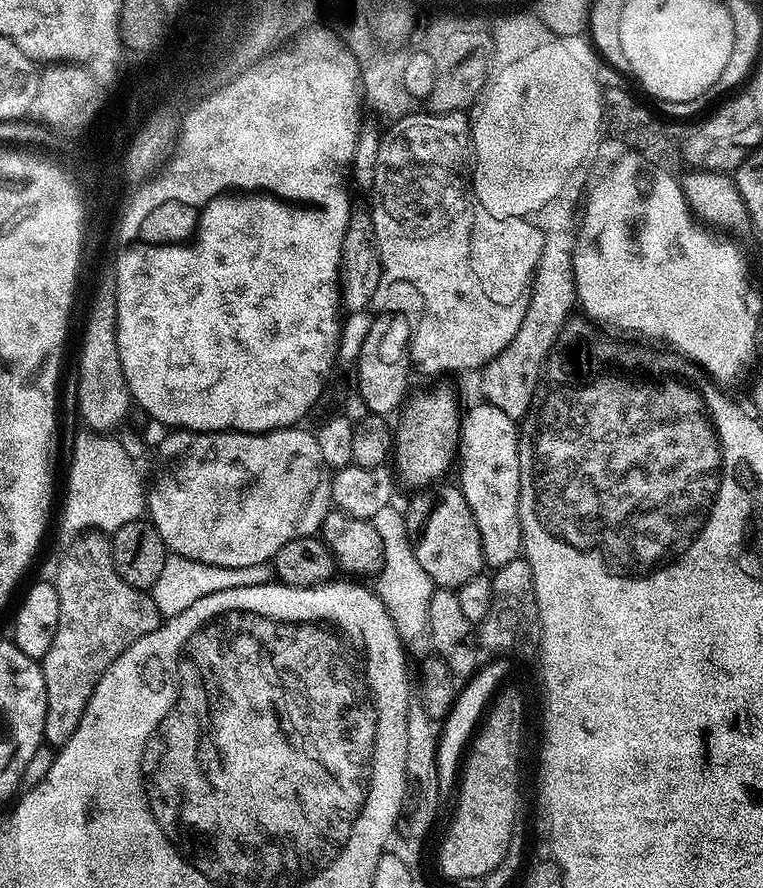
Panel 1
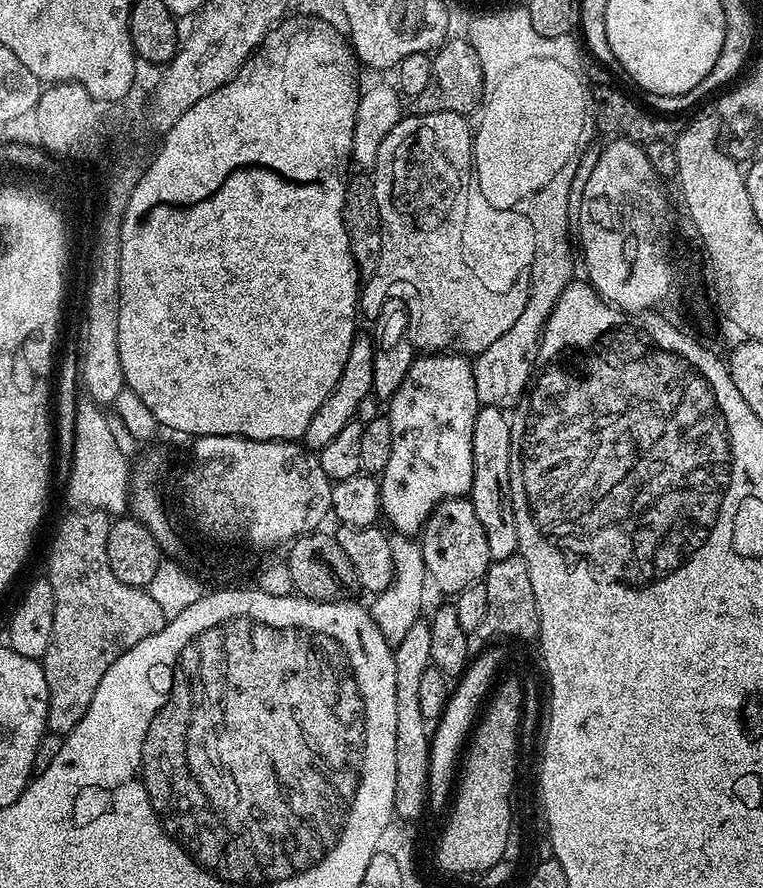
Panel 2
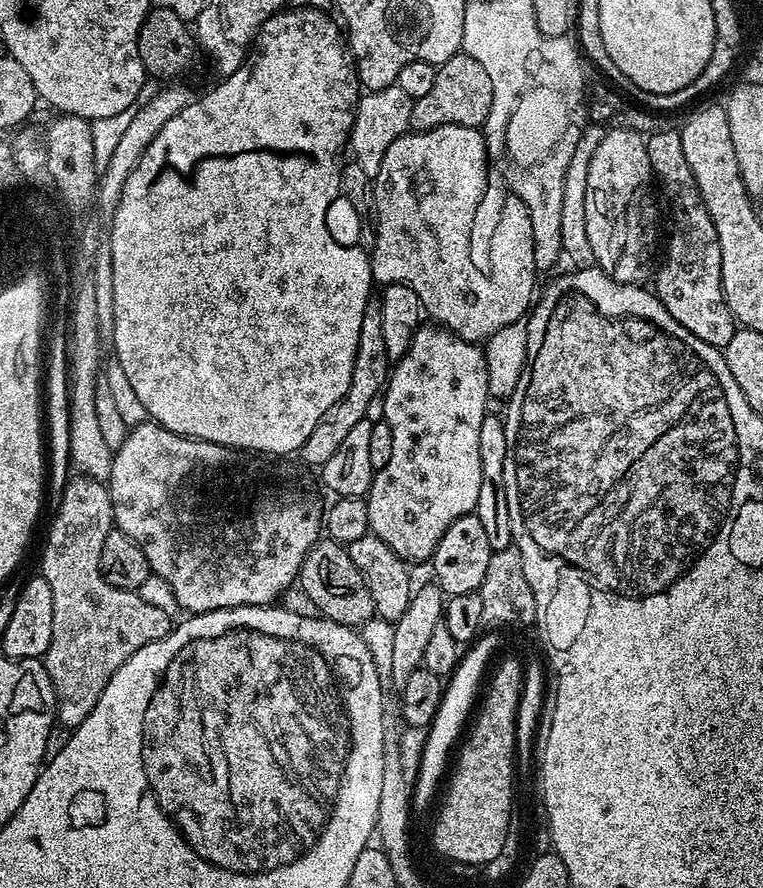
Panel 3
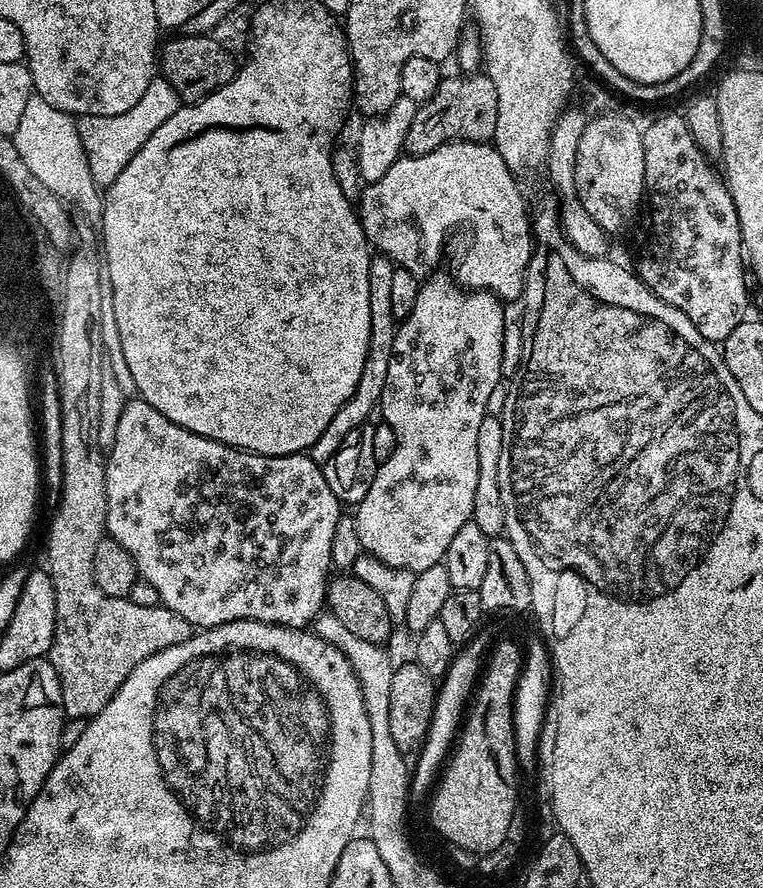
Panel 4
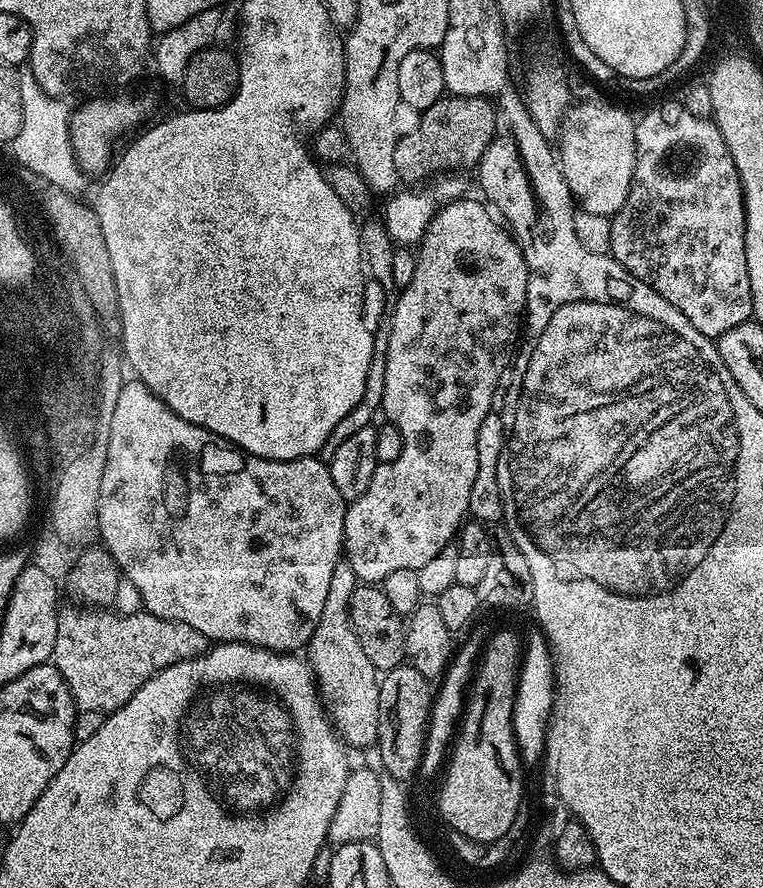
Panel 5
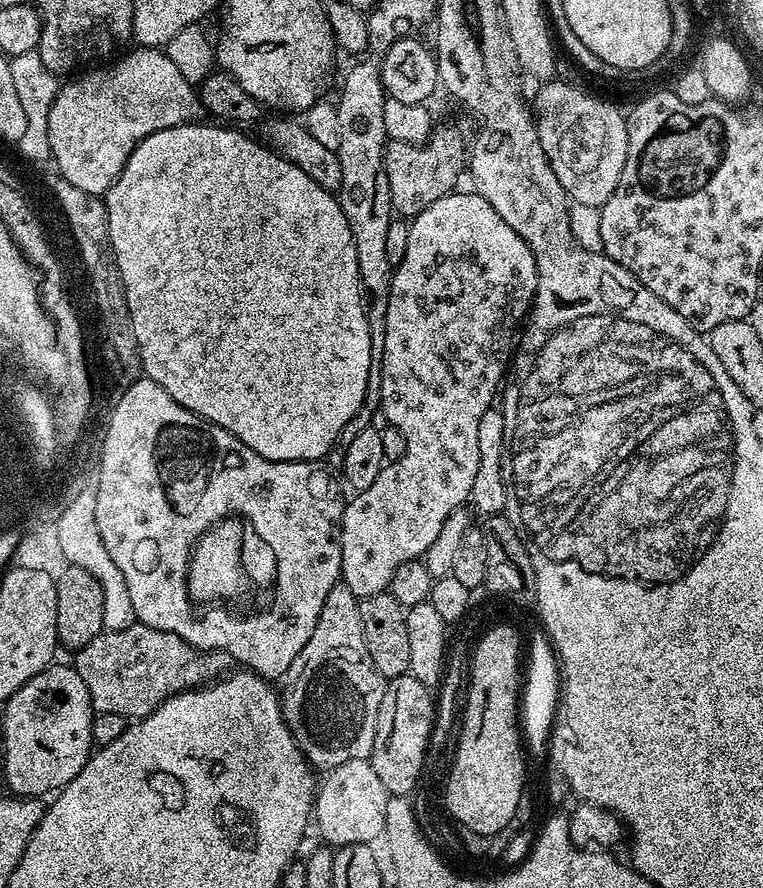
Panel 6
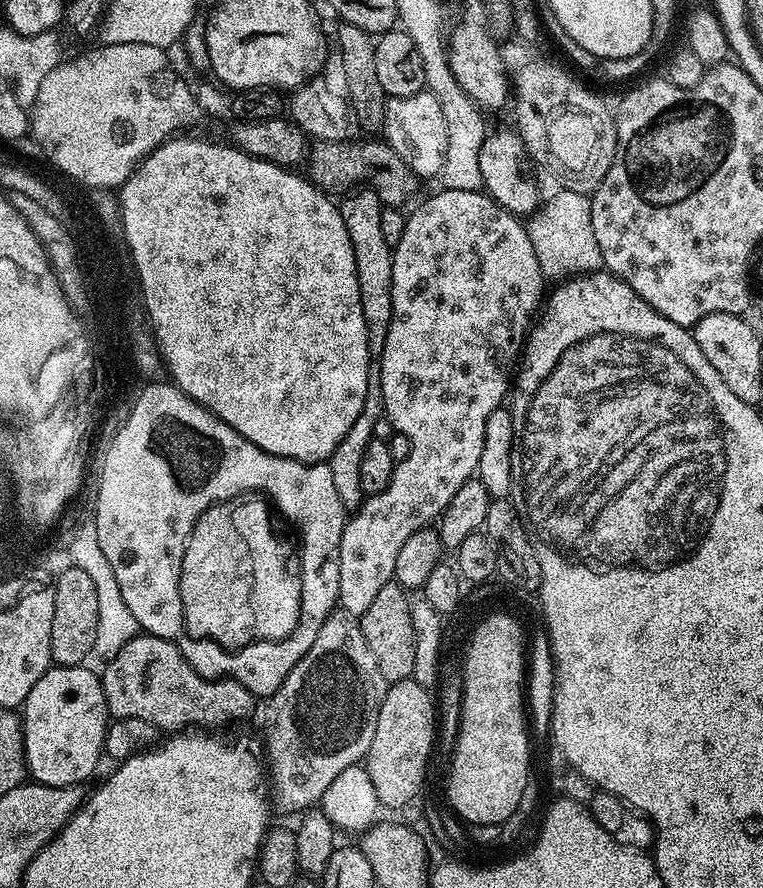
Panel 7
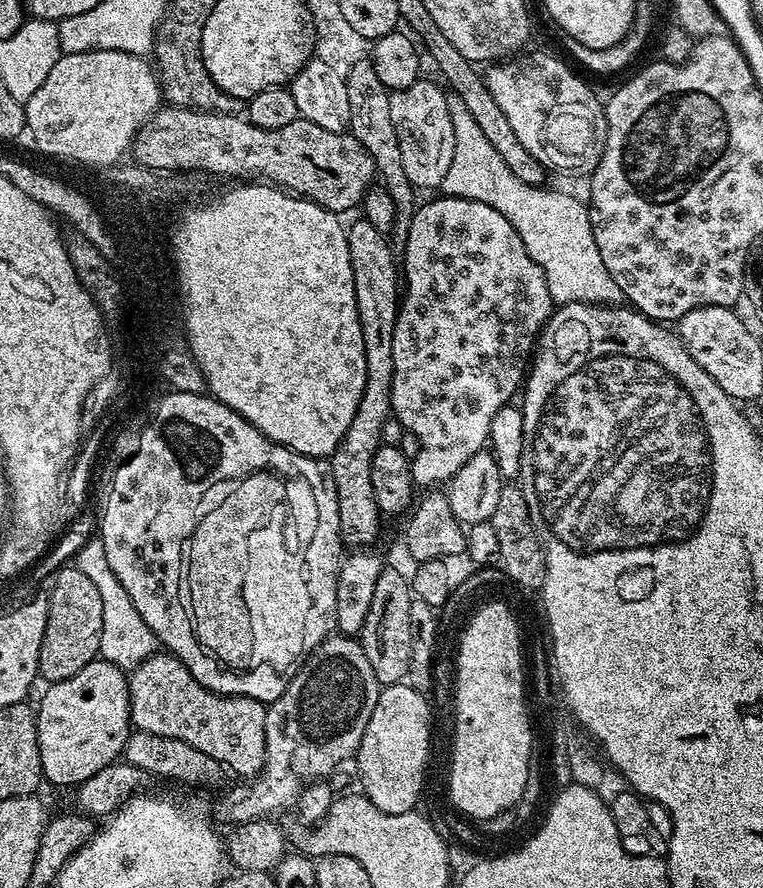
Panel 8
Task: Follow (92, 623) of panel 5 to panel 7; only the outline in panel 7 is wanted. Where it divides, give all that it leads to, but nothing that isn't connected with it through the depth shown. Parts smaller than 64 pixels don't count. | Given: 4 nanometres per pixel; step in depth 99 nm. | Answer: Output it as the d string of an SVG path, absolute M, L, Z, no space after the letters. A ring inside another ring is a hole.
M137 634L105 664L108 665L102 671L100 681L109 717L117 720L142 718L142 722L150 722L164 734L176 734L181 730L216 730L219 724L246 719L252 707L258 704L257 697L237 680L207 680L199 676L174 642L157 636Z

